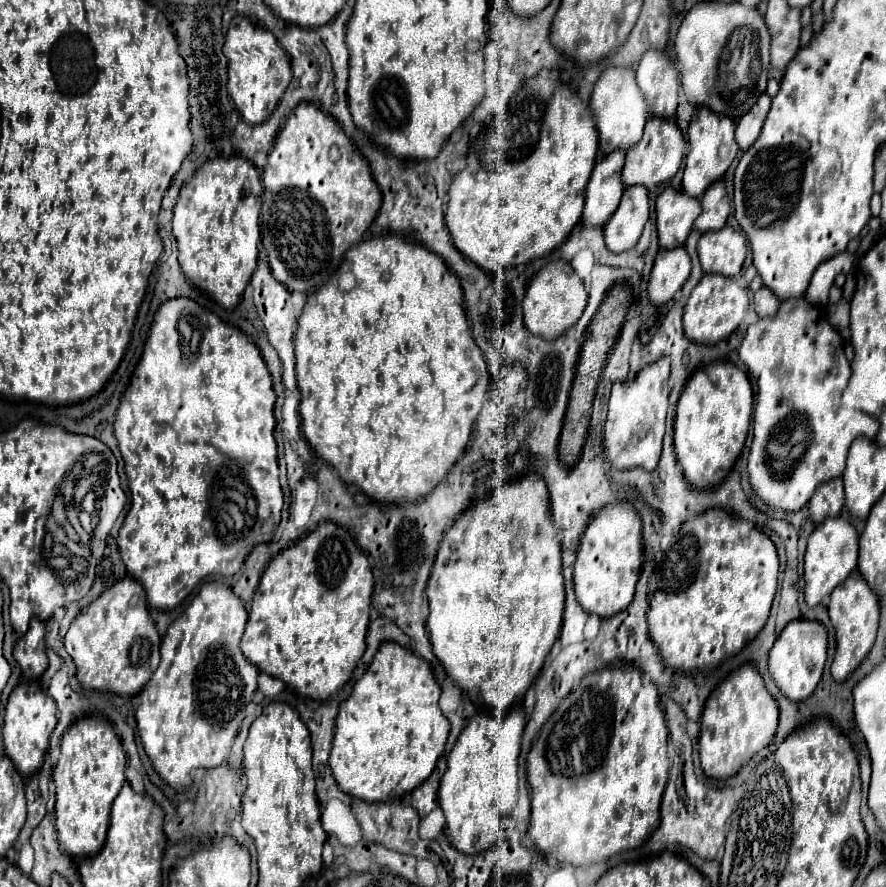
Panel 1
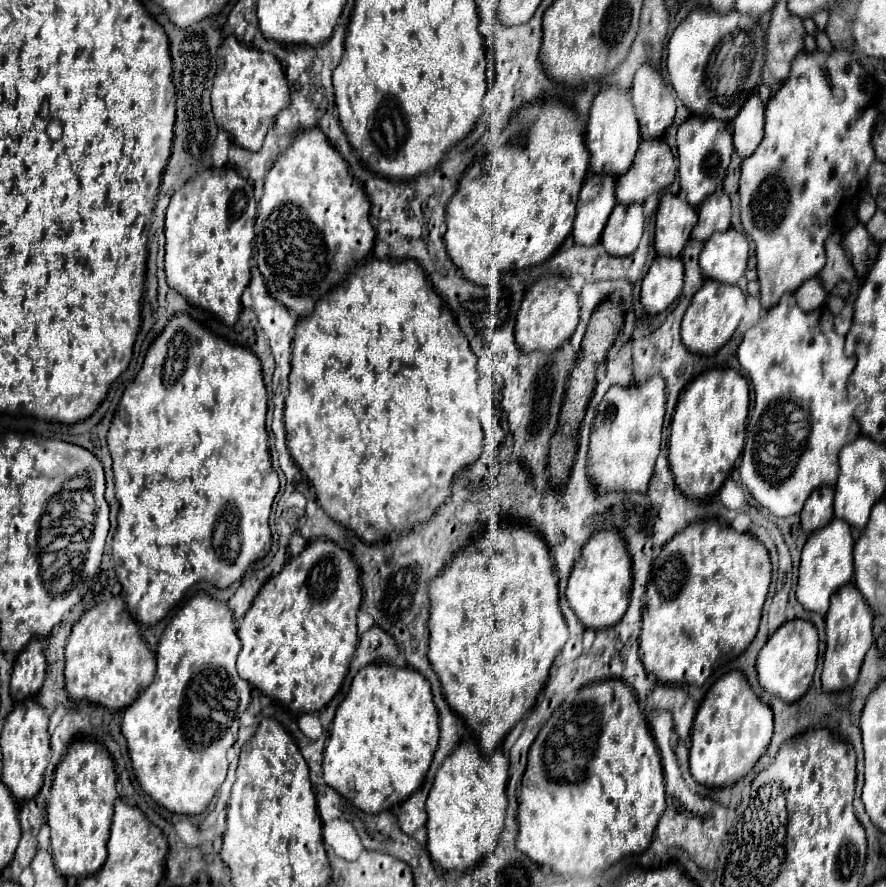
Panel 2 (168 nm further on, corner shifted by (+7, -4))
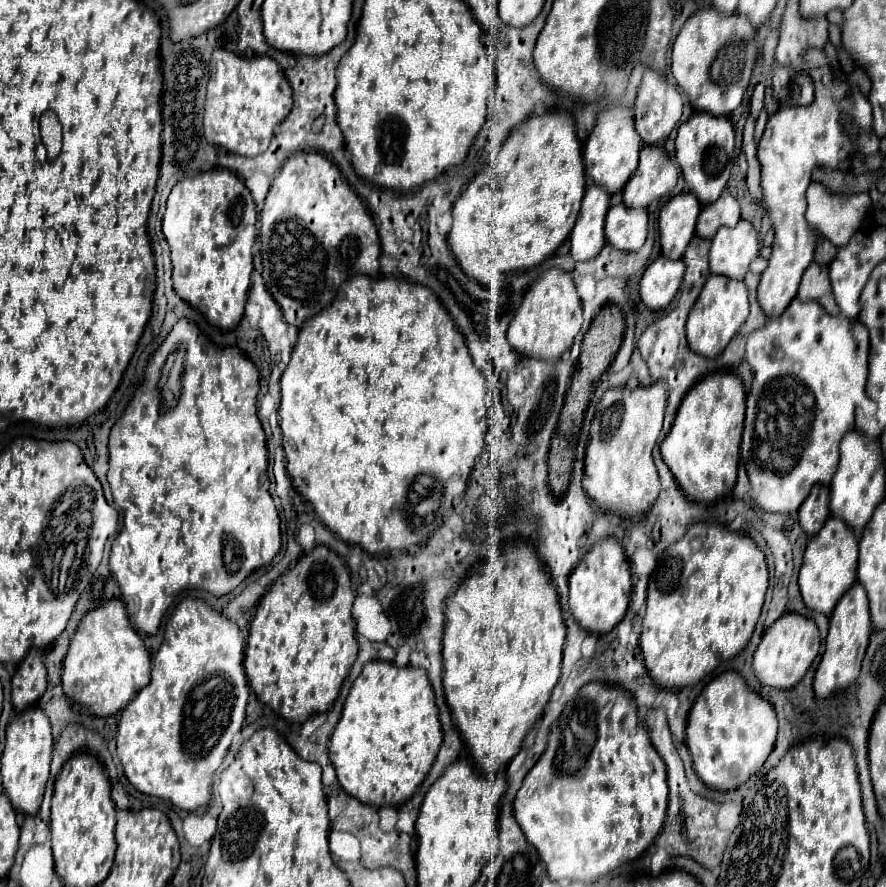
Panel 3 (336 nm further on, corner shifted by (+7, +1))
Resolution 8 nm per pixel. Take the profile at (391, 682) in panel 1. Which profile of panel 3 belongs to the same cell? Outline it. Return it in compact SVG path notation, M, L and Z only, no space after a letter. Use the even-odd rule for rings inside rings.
M370 661L354 681L340 721L330 739L328 757L348 795L372 807L406 803L426 779L442 745L434 691L424 669Z

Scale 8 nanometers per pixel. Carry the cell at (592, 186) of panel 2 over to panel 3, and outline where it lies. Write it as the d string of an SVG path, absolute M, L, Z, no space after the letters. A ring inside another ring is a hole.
M590 185L582 199L582 209L570 235L570 253L576 261L588 261L604 247L604 217L610 207L610 195L604 187Z

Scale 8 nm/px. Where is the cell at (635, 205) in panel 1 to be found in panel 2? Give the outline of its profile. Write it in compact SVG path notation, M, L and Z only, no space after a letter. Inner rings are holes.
M618 204L602 232L602 244L610 256L628 256L638 248L644 230L642 204Z

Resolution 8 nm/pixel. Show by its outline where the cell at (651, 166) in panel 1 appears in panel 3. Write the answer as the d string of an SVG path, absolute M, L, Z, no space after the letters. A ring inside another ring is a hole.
M644 145L640 163L632 179L622 189L626 207L648 207L652 201L668 195L678 181L678 165L662 145Z

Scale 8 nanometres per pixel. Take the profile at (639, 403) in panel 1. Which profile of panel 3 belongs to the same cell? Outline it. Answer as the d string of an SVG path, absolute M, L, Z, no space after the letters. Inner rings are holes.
M656 381L648 387L608 389L598 401L584 459L586 479L582 479L586 495L596 501L598 507L640 519L656 501L660 481L652 461L652 449L662 431L666 399L668 387Z

